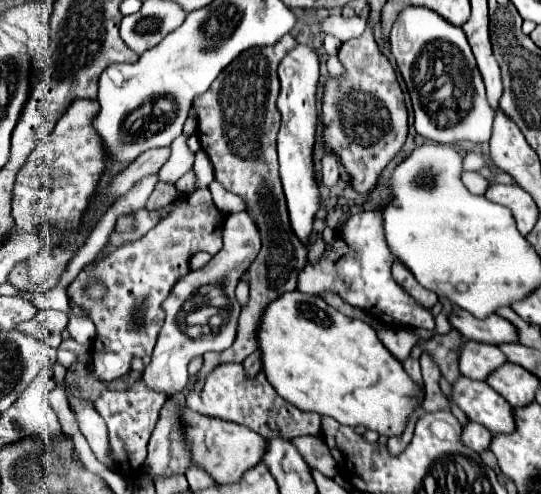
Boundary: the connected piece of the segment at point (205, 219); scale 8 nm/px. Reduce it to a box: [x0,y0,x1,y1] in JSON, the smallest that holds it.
[67,188,223,384]

